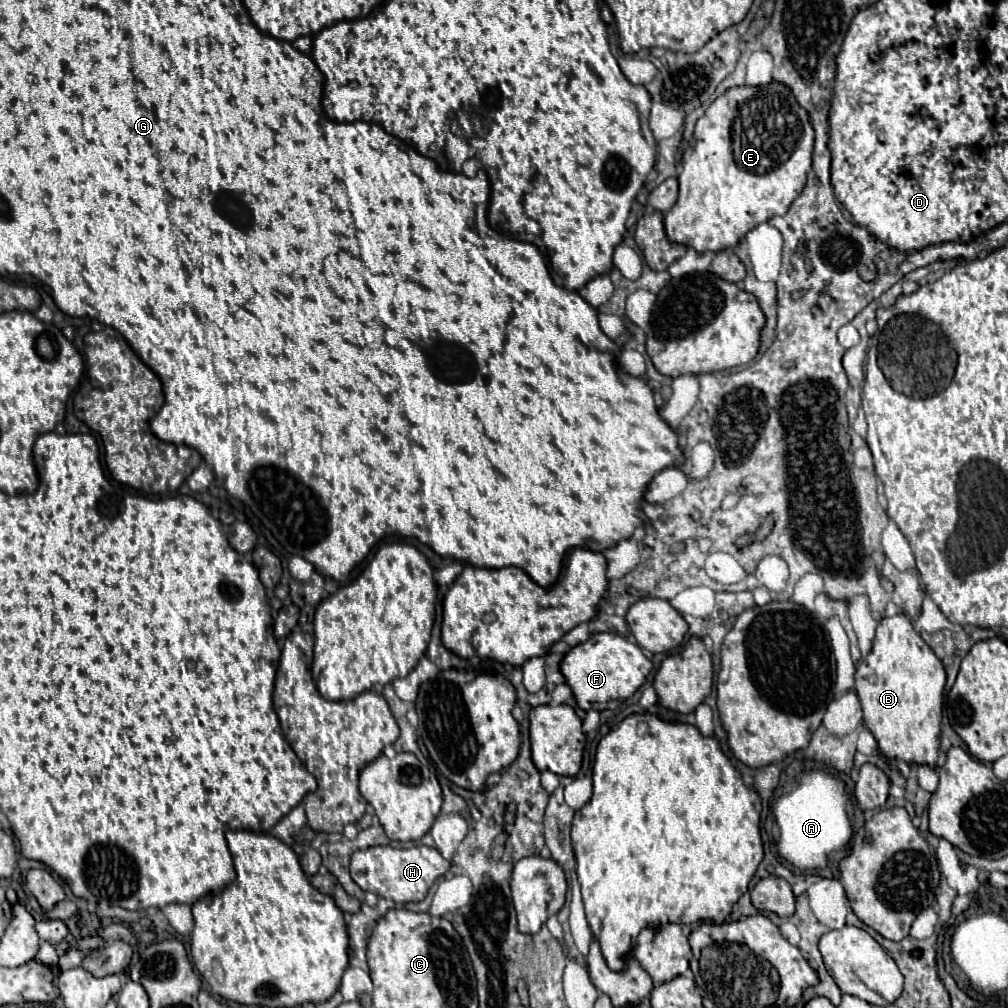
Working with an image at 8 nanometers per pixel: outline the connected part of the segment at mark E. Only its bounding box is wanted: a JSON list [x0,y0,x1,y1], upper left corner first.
[665,82,813,254]

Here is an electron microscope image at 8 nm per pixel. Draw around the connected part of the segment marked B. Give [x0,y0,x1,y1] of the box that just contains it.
[855,614,945,766]

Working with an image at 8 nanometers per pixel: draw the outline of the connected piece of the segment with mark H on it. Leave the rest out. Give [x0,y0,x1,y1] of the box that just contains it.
[351,846,451,904]

